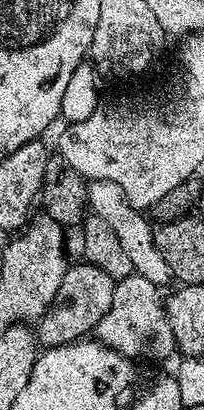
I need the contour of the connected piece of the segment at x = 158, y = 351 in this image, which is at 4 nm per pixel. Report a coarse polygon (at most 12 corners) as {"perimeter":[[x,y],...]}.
{"perimeter":[[133,274],[115,283],[94,329],[132,361],[176,352],[160,288]]}

